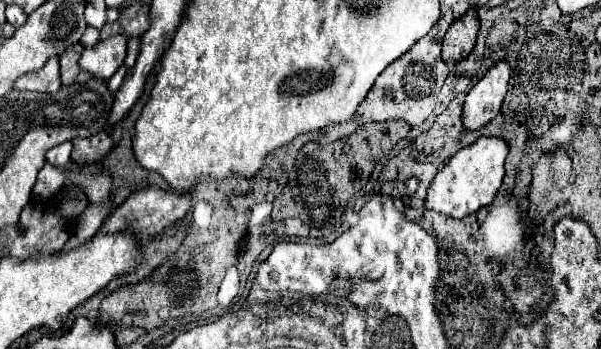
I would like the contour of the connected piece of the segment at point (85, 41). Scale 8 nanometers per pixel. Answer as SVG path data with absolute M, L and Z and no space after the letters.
M88 26L85 30L85 33L82 35L80 39L80 43L85 47L93 47L100 40L100 32L99 30Z

